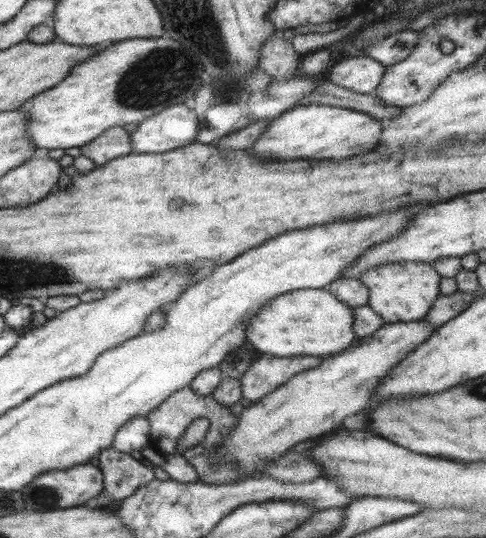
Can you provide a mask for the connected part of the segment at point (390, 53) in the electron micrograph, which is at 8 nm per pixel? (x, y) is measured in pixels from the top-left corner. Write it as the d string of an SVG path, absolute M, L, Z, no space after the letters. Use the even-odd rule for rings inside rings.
M408 29L394 32L378 42L372 42L372 46L362 48L360 54L368 55L388 67L404 60L416 48L418 40L420 31Z

